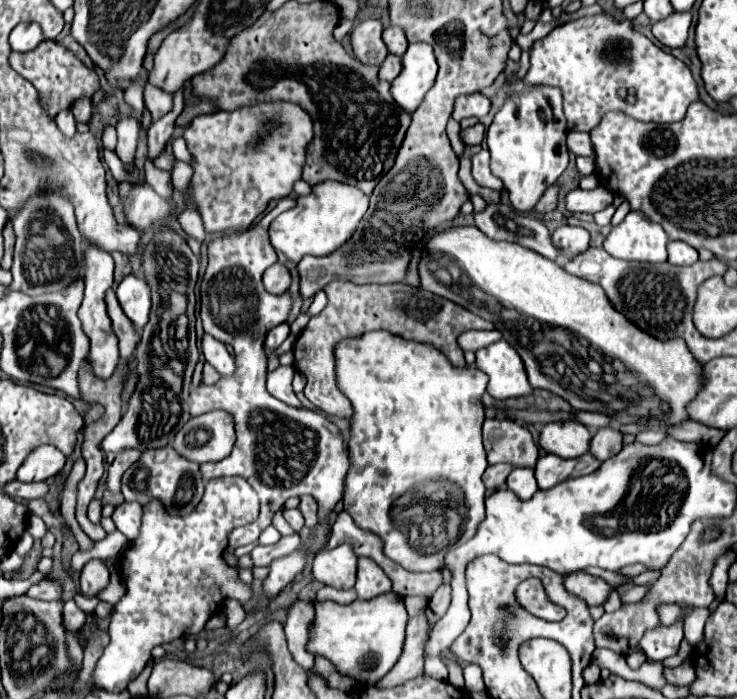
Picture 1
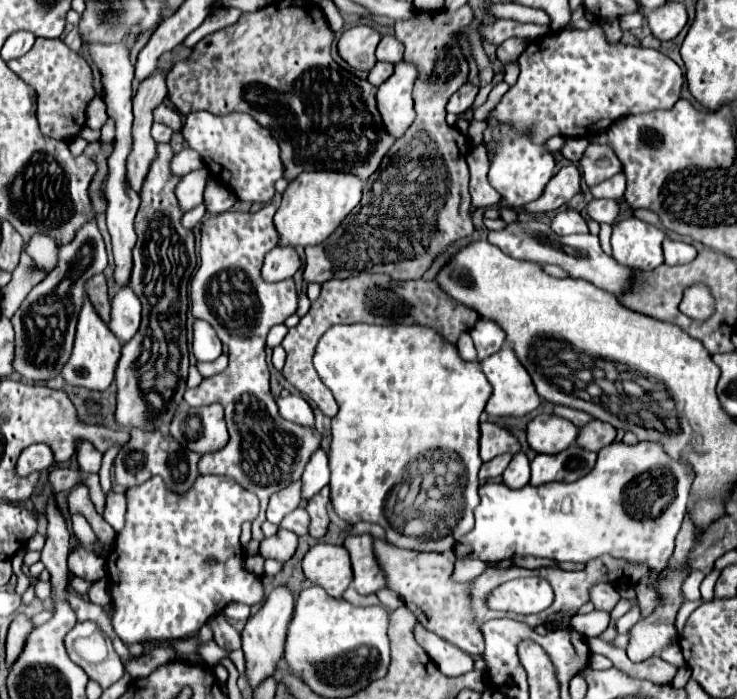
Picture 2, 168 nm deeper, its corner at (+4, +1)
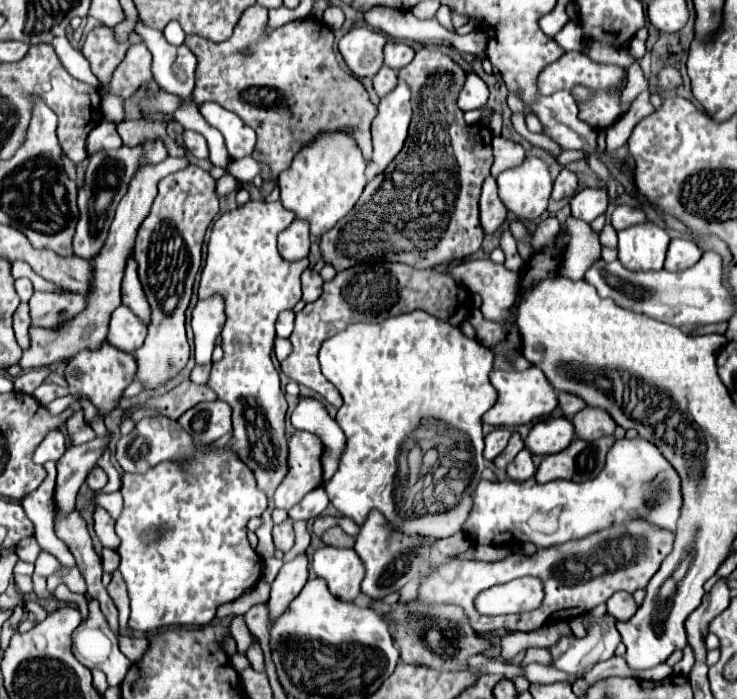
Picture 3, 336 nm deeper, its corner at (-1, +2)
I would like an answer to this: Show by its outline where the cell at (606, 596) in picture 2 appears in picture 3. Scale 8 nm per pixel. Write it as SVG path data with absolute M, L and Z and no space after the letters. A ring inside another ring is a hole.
M617 592L607 600L607 612L619 622L627 622L637 612L637 604L629 592Z

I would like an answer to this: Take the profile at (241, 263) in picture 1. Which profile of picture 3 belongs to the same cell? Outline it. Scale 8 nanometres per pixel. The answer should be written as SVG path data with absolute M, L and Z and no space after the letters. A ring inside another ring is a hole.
M247 202L241 208L235 208L231 212L225 212L223 216L217 218L211 230L209 238L209 250L207 250L207 260L202 268L201 278L198 288L199 298L209 298L209 294L223 294L225 298L225 314L227 322L221 332L221 348L223 348L223 358L213 364L211 378L207 382L209 388L213 388L219 396L219 400L227 402L233 408L233 438L235 444L229 444L237 452L237 456L249 464L249 468L255 472L257 484L261 490L267 492L269 496L269 508L263 514L263 526L255 532L258 538L256 552L265 560L271 558L275 552L273 544L272 529L273 520L271 518L271 498L275 488L281 484L281 480L287 474L287 442L285 442L285 396L281 392L281 380L279 372L275 370L271 362L271 350L273 350L273 340L275 340L275 320L279 312L291 310L299 300L301 300L301 284L299 276L301 272L309 266L307 258L301 258L297 262L285 260L279 250L277 250L277 234L285 230L293 222L295 214L285 210L283 204L277 202Z

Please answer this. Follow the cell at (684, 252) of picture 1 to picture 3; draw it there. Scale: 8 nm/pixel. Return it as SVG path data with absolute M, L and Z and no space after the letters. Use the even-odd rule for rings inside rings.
M673 238L669 242L669 250L667 250L667 258L665 258L665 270L669 272L679 272L679 270L687 270L689 266L693 266L699 258L701 258L701 250L695 242L687 240L687 238Z

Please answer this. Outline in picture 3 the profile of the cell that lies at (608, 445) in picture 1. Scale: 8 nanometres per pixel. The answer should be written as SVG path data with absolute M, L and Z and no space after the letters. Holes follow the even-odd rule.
M585 406L573 416L575 436L581 440L597 440L597 438L609 436L613 434L615 426L617 426L615 420L609 414L605 414L603 408Z

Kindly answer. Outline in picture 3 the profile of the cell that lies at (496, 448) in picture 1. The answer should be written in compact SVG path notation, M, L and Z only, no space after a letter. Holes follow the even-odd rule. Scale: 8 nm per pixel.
M495 428L491 434L485 436L485 458L493 460L497 454L501 454L501 450L507 446L511 436L511 430L507 428Z

